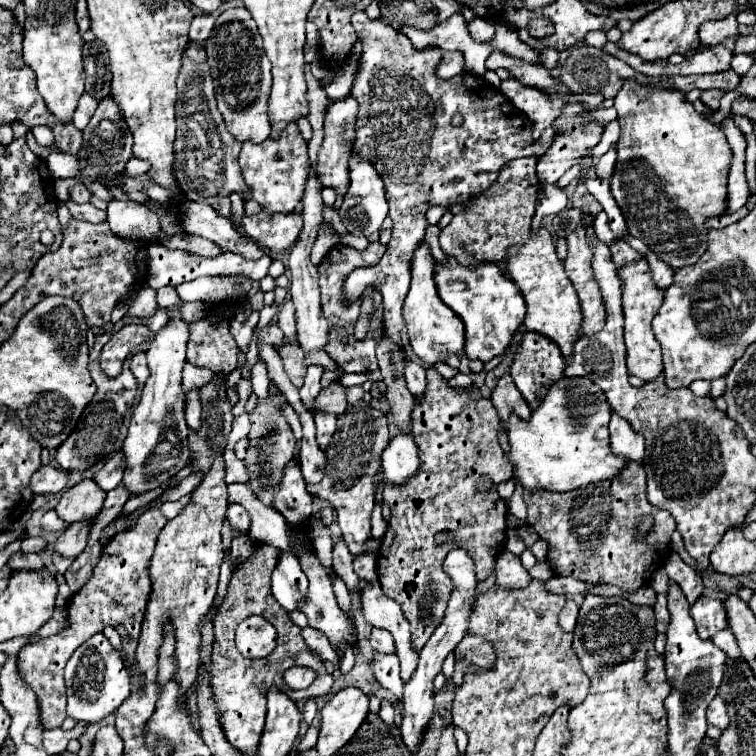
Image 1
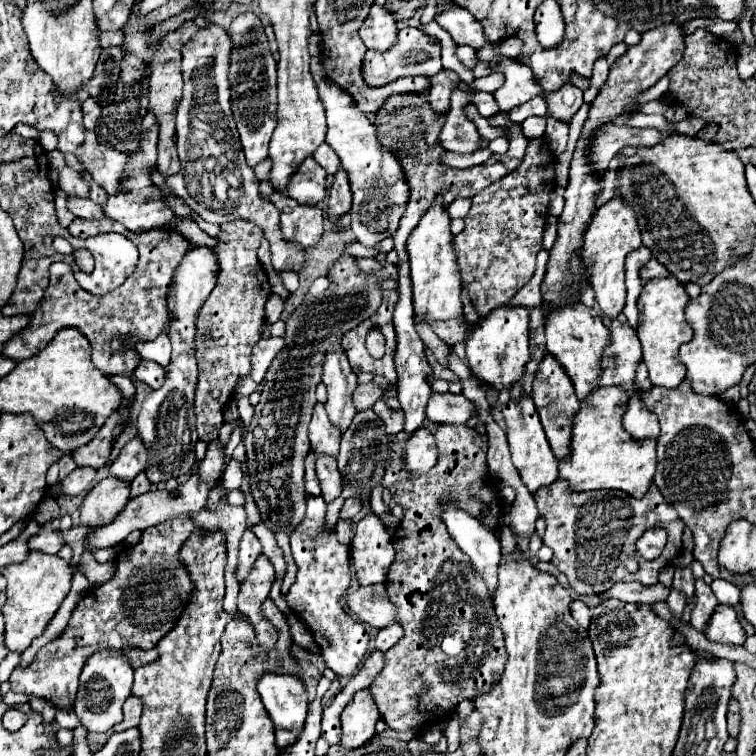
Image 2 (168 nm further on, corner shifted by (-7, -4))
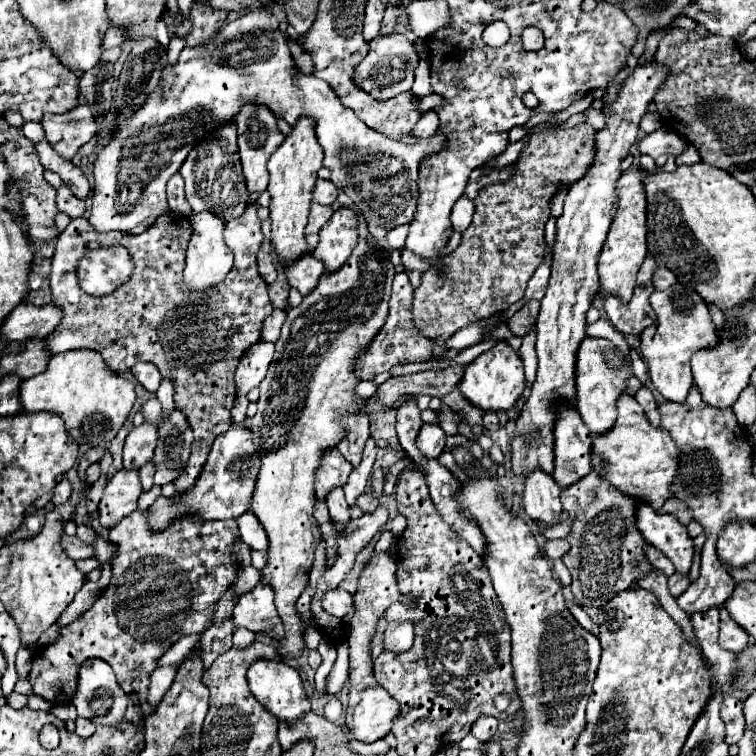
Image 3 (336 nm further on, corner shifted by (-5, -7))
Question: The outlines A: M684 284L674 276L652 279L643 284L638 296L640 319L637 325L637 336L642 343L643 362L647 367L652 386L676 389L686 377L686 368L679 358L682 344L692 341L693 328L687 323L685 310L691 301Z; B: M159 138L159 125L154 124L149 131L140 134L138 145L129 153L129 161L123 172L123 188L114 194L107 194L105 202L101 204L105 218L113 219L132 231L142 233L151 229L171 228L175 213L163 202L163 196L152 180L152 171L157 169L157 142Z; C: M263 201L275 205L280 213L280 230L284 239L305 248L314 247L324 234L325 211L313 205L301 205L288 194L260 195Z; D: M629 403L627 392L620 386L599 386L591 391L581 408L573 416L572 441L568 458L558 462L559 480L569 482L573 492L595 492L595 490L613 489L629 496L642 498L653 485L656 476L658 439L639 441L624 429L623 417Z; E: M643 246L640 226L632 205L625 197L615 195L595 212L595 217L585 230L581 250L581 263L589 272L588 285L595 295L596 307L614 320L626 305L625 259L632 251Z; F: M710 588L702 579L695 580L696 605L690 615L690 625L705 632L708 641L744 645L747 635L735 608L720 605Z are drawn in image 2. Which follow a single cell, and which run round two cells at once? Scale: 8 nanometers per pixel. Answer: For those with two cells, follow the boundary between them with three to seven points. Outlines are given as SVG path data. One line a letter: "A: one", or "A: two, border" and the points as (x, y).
A: one
B: one
C: one
D: one
E: one
F: two, border (719, 604), (708, 619), (704, 627), (705, 631)

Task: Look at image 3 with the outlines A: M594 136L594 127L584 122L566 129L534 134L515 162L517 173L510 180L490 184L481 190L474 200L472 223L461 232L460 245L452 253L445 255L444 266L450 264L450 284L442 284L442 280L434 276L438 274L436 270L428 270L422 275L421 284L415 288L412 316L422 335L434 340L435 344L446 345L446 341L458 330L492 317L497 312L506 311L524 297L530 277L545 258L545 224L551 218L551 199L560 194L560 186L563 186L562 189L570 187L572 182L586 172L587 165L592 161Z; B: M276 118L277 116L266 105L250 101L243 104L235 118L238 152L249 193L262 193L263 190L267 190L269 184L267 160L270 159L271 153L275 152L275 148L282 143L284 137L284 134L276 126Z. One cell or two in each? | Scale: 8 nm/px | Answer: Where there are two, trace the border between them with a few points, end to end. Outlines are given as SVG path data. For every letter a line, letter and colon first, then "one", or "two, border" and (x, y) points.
A: one
B: one

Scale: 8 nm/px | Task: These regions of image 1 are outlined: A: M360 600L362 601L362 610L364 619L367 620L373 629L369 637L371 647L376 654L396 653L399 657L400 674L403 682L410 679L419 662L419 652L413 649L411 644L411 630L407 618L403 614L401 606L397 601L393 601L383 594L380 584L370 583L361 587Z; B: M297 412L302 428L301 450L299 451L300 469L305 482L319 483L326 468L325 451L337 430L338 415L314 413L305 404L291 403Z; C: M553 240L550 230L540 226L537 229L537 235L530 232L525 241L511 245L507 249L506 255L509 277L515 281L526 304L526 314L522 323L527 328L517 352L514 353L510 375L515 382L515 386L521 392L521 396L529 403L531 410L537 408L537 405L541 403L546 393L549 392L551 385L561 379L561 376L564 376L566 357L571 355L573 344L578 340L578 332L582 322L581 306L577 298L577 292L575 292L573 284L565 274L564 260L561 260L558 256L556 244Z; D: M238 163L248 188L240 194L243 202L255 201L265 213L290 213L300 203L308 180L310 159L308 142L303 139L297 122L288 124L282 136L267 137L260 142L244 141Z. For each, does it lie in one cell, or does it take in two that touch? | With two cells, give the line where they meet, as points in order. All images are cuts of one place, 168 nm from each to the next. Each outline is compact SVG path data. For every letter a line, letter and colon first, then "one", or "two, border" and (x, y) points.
A: two, border (373, 628), (384, 628), (392, 636), (395, 652)
B: two, border (314, 414), (315, 441), (324, 452)
C: two, border (527, 331), (536, 331), (547, 336), (565, 358)
D: one

